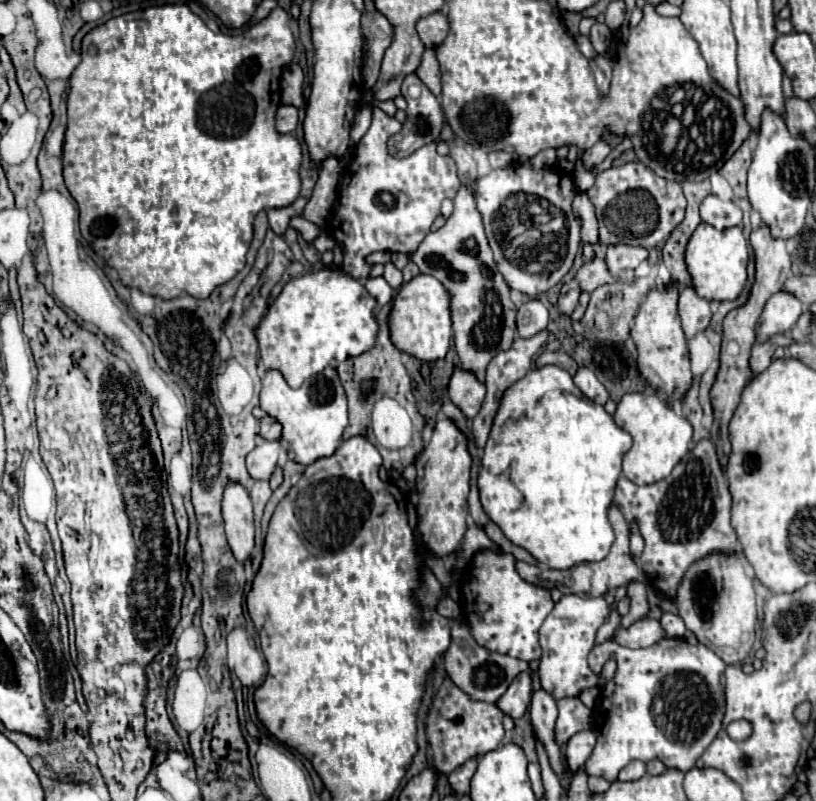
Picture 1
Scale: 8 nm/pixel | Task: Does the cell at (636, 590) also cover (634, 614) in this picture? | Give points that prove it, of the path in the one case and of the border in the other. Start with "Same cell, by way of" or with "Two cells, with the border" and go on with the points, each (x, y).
Same cell, by way of (642, 607)

